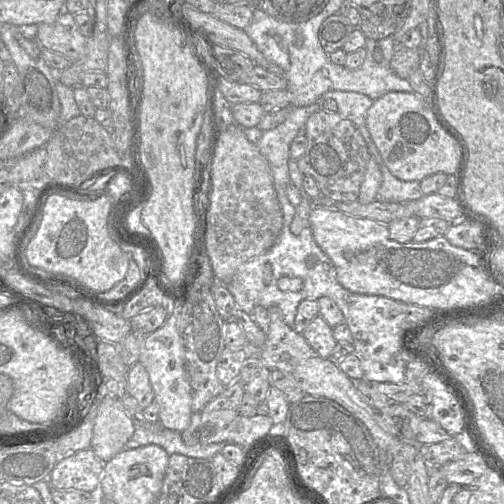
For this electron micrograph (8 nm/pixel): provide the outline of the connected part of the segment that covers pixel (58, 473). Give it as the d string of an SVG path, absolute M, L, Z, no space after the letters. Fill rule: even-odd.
M91 448L78 451L55 465L48 483L52 489L60 491L94 493L99 487L105 463Z

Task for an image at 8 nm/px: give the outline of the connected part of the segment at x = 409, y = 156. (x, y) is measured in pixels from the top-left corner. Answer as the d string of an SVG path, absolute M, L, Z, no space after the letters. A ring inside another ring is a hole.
M388 92L373 101L367 111L366 125L377 150L390 172L403 181L421 181L435 173L459 176L464 149L450 133L432 103L419 94Z

